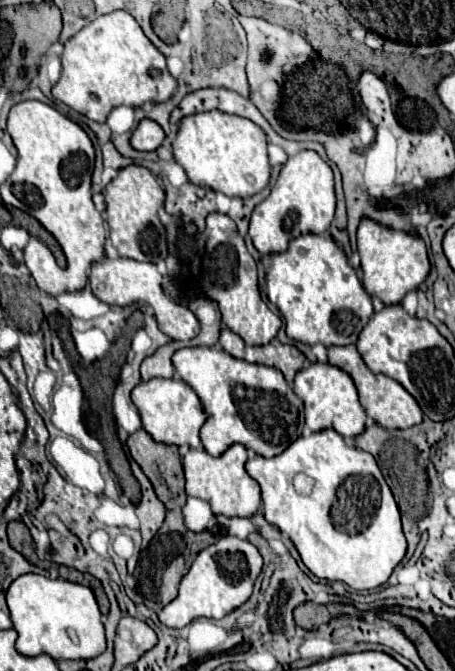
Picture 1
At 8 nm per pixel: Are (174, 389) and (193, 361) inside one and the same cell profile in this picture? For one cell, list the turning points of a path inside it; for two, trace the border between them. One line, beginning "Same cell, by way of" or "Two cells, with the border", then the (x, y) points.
Two cells, with the border (175, 375), (179, 379), (184, 380), (196, 392), (198, 398), (202, 401), (204, 412), (208, 415), (206, 422), (204, 422), (200, 430), (201, 448)

